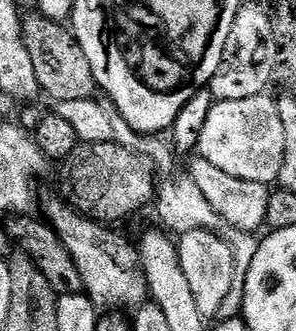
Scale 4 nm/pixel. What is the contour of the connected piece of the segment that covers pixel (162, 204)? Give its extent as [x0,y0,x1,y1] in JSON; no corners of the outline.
[111,110,222,236]

